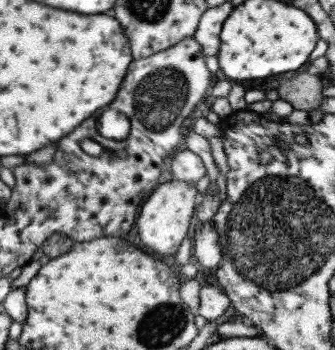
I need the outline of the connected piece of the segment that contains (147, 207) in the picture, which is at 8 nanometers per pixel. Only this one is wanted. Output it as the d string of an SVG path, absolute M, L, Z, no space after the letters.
M169 180L157 186L141 202L135 218L138 239L158 255L174 255L182 239L187 236L188 225L193 222L198 193L192 182Z

